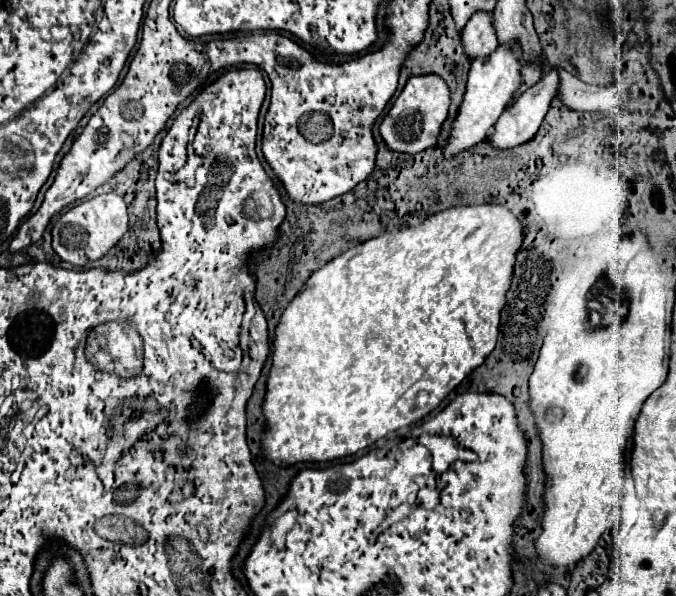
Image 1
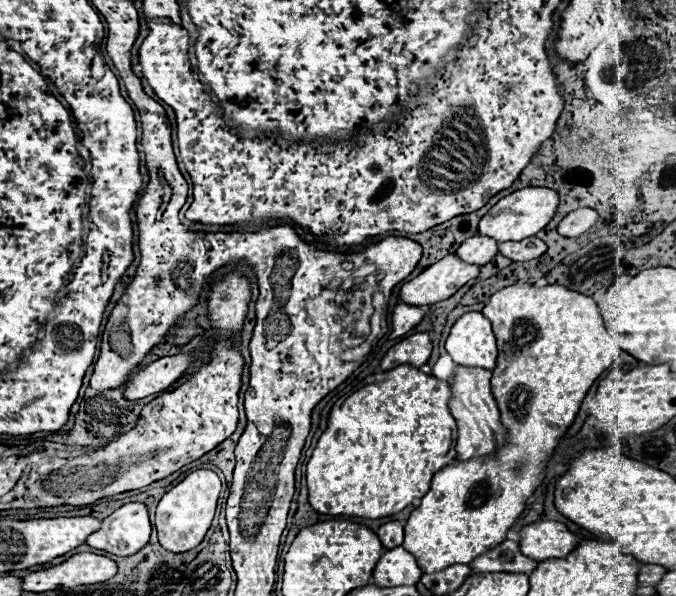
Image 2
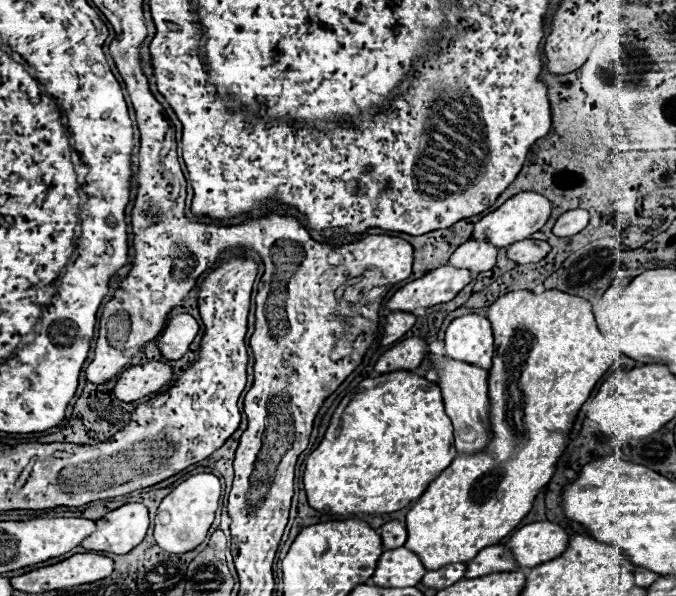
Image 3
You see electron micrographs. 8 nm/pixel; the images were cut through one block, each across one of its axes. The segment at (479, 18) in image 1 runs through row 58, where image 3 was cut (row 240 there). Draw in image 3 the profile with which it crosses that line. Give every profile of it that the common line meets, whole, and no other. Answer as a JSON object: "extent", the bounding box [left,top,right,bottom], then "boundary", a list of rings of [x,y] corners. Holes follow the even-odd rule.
{"extent":[448,240,498,276],"boundary":[[[468,240],[450,256],[448,264],[456,266],[456,268],[472,270],[472,276],[476,276],[480,272],[494,268],[496,254],[498,254],[498,248],[494,248],[492,244]]]}

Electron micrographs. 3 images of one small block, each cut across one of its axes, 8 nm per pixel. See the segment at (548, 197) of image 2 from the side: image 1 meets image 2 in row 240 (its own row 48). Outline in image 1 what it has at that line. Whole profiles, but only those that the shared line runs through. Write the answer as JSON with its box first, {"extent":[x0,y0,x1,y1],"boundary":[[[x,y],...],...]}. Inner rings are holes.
{"extent":[442,46,522,158],"boundary":[[[498,46],[492,52],[492,56],[472,62],[466,92],[464,92],[462,104],[458,108],[458,116],[452,122],[450,134],[446,138],[446,146],[442,148],[444,158],[454,158],[460,152],[464,152],[464,150],[468,150],[468,148],[472,148],[472,146],[476,146],[488,138],[488,134],[492,132],[492,124],[500,118],[500,114],[508,106],[510,98],[518,90],[520,68],[522,68],[520,48],[516,48],[516,46],[514,48]]]}

